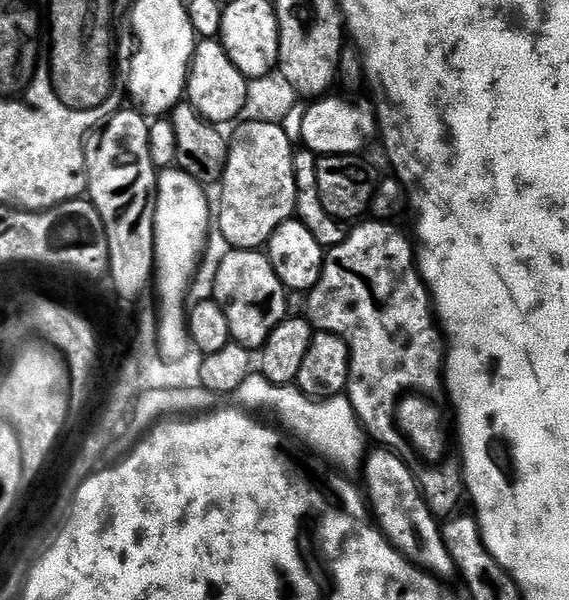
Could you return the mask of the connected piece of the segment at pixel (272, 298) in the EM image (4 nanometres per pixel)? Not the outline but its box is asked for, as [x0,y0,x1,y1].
[214,248,289,351]

